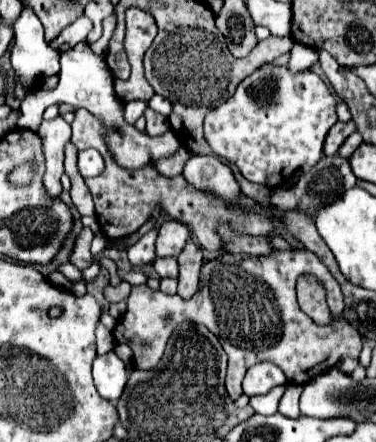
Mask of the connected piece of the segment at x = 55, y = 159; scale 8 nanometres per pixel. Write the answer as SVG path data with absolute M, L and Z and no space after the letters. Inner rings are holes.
M54 117L50 121L42 121L38 135L42 135L42 147L46 155L46 191L58 197L62 191L60 177L64 173L64 147L70 141L70 125L62 117Z

